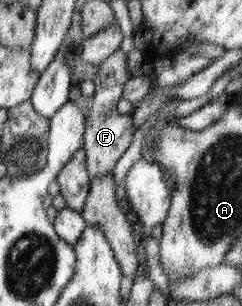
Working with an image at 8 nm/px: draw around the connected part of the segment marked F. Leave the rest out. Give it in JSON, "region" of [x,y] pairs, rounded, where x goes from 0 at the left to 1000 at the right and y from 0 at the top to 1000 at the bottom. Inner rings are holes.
{"region":[[[496,157],[475,180],[446,186],[430,203],[401,212],[405,229],[388,242],[384,265],[397,278],[397,297],[380,317],[380,343],[355,376],[351,431],[339,448],[339,487],[355,493],[355,529],[364,565],[376,582],[388,572],[471,552],[479,526],[512,507],[512,493],[537,480],[545,448],[562,435],[562,412],[545,379],[521,382],[479,359],[479,340],[504,324],[512,291],[545,242],[525,232],[525,183]]]}

